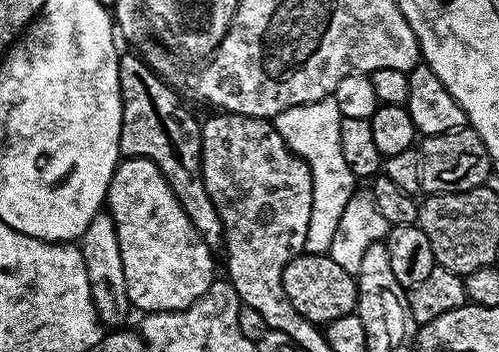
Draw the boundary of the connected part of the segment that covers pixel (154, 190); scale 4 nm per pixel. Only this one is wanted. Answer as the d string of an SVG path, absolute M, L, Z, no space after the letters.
M124 158L108 185L107 213L116 221L118 248L122 248L122 272L126 272L126 292L129 303L140 312L153 314L167 310L184 310L207 294L214 281L212 275L213 251L204 243L200 233L190 224L190 216L178 204L178 196L162 176L158 164L145 158Z

